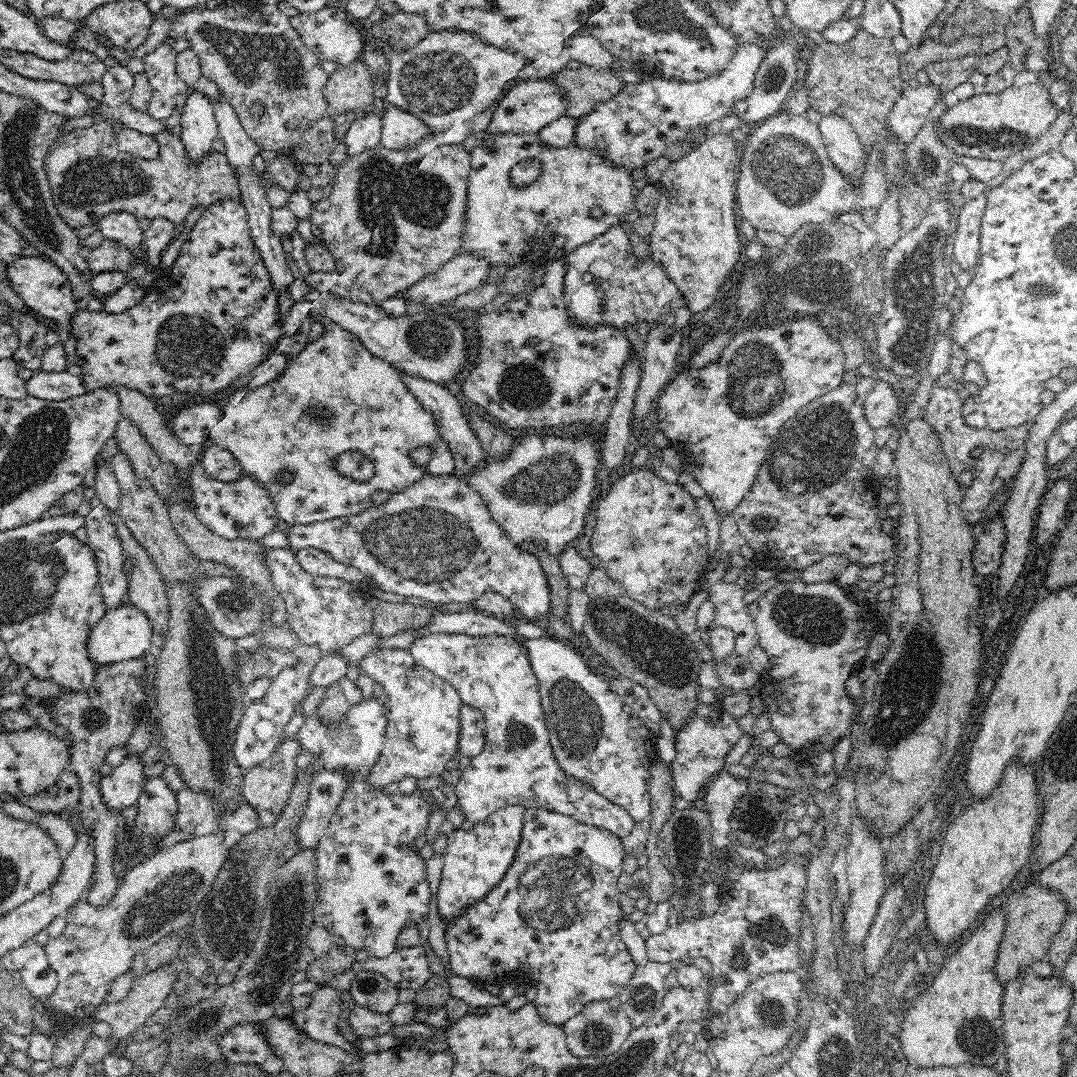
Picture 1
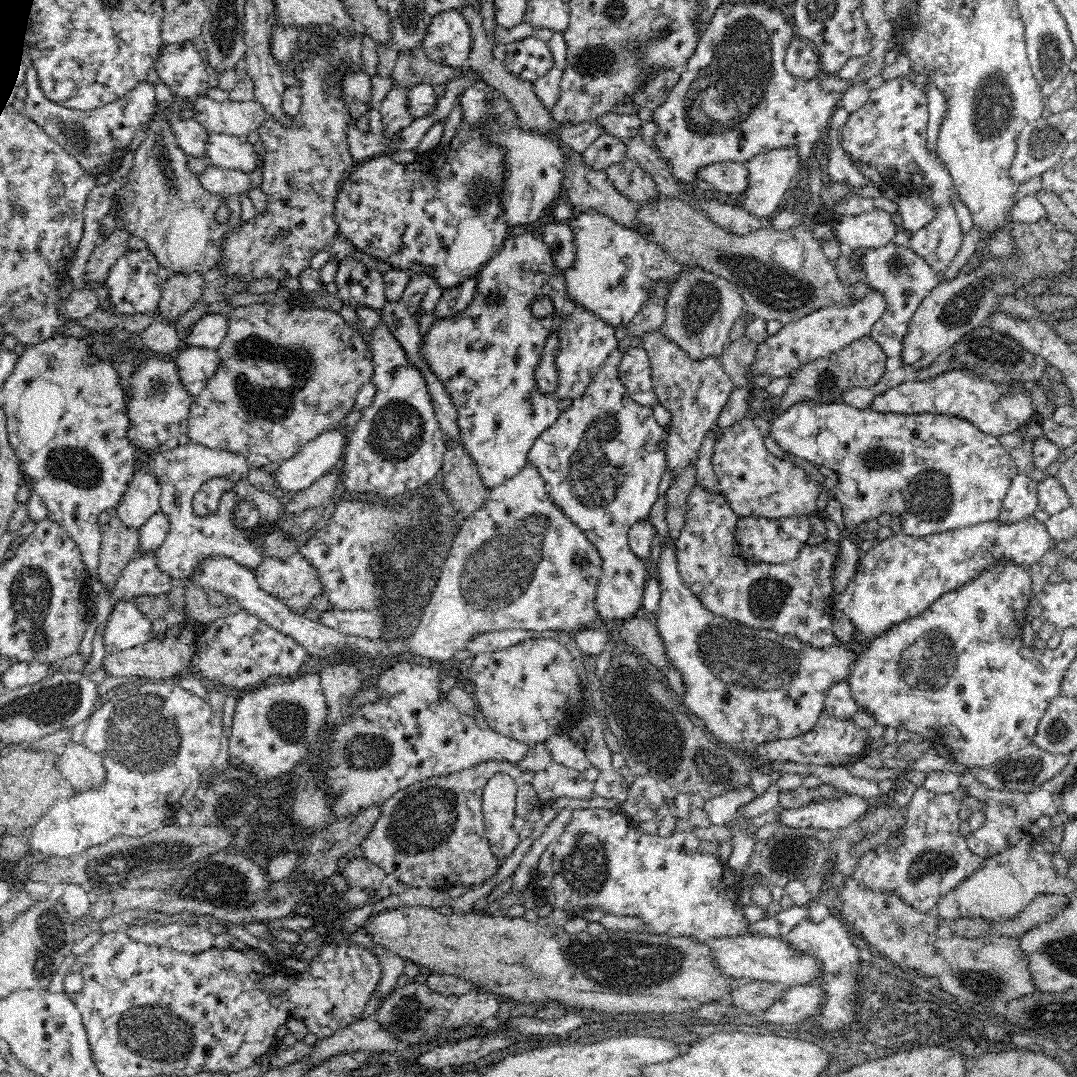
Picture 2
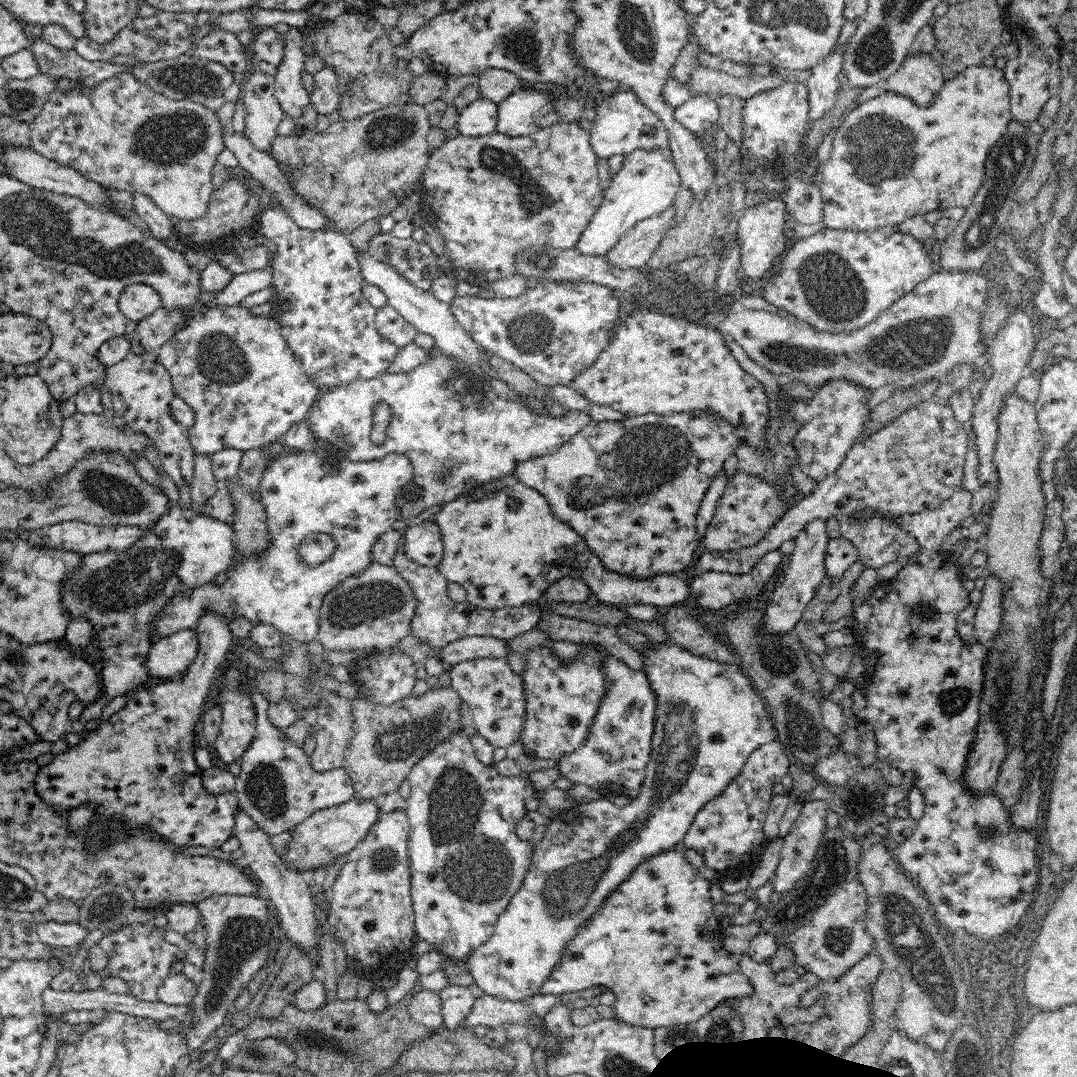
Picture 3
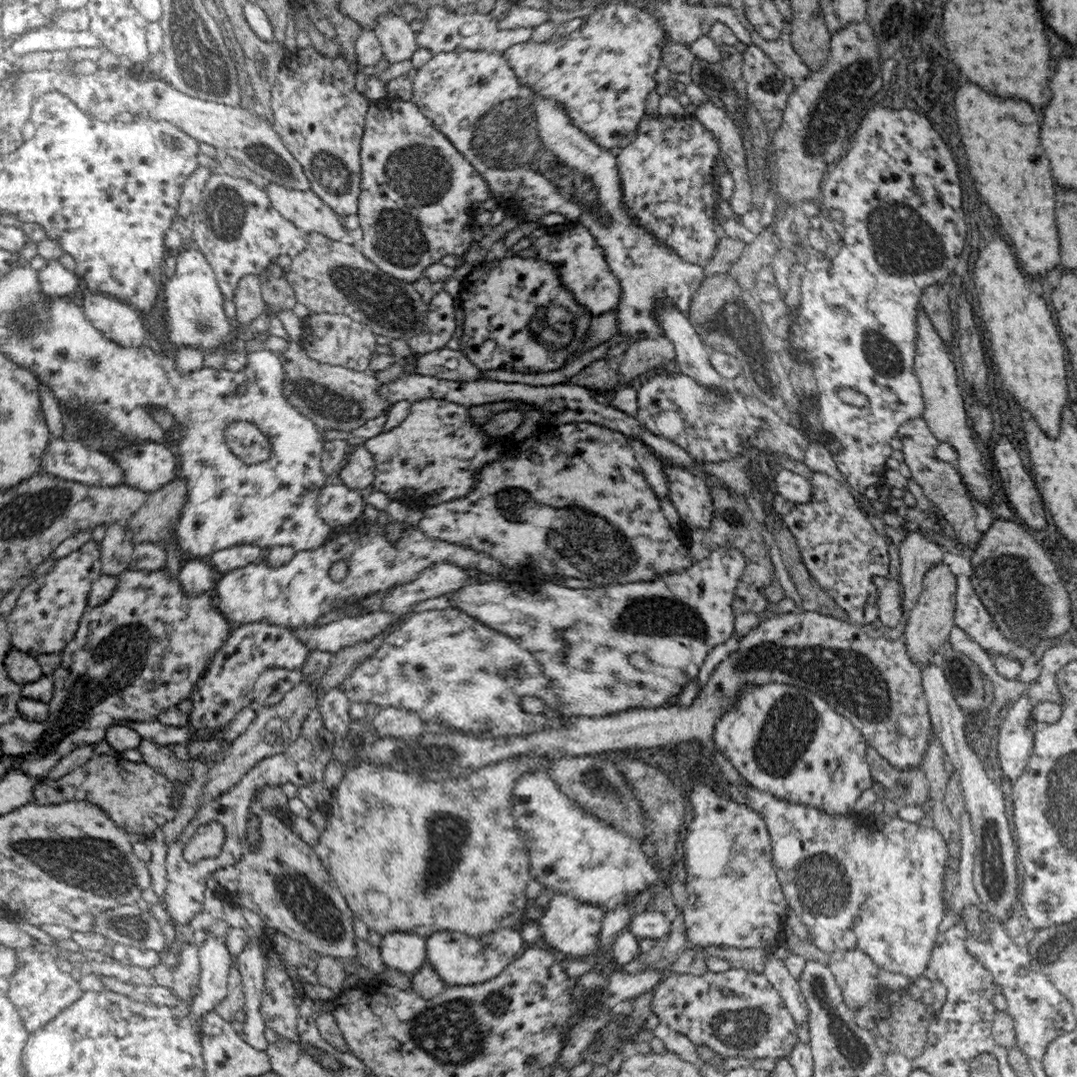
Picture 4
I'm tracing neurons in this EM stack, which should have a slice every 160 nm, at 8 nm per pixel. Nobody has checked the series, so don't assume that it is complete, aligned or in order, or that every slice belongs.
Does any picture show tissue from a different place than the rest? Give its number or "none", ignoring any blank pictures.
none

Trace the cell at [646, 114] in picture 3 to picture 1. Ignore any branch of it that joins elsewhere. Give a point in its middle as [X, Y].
[511, 227]

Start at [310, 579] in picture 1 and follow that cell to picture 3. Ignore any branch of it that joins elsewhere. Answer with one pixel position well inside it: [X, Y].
[437, 621]

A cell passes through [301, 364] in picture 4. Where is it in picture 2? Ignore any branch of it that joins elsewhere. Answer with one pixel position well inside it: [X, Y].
[702, 307]

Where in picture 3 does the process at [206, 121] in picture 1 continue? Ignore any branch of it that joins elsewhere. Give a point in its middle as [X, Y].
[290, 93]

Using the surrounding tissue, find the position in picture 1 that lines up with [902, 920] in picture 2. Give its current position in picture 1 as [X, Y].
[797, 937]

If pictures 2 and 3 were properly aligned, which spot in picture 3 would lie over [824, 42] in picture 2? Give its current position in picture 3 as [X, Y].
[60, 668]

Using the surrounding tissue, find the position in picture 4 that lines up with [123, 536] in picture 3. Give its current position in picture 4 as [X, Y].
[62, 460]

